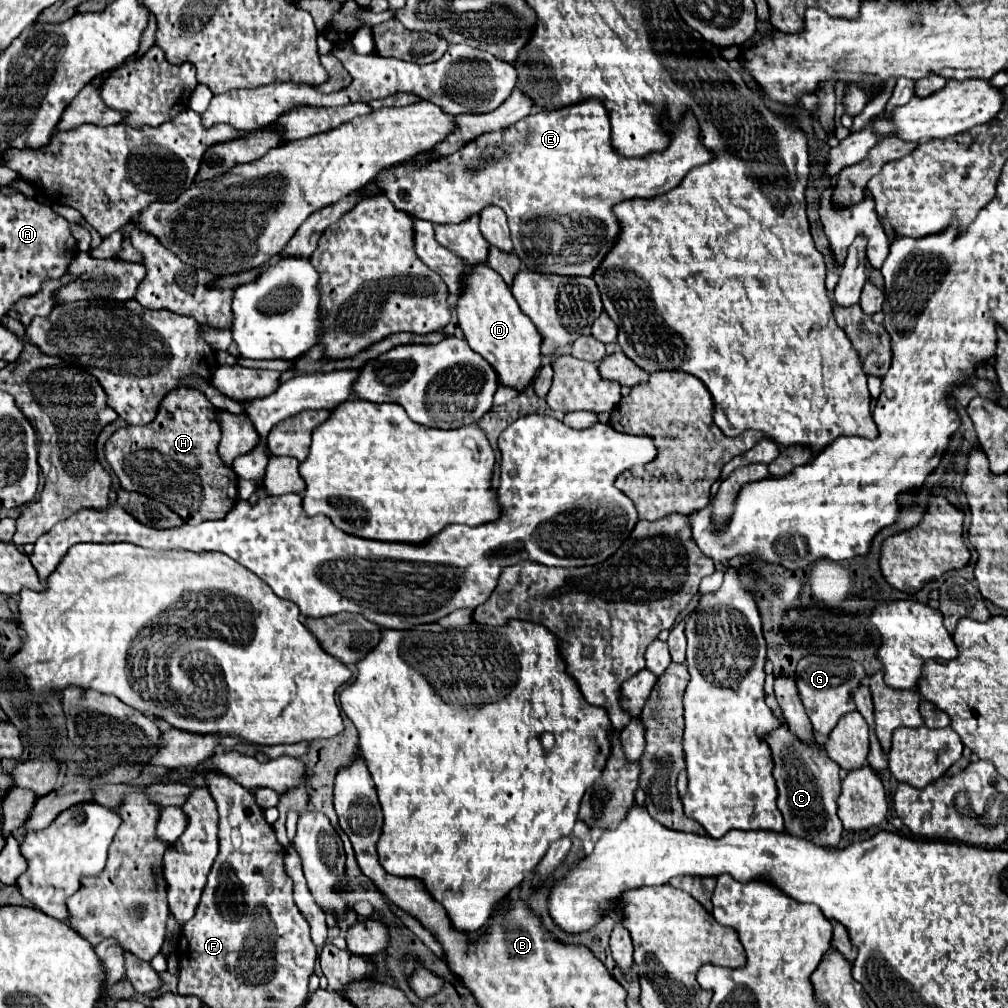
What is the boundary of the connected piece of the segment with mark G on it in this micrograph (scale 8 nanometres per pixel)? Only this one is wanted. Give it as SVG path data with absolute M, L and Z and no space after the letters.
M808 656L802 658L796 666L796 686L802 698L802 704L806 708L806 714L820 734L830 734L836 726L838 718L846 712L852 712L856 708L852 700L854 688L864 680L864 668L848 658L824 658L824 656Z

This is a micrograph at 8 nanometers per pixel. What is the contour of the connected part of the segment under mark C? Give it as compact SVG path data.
M786 724L774 730L766 738L766 742L770 744L774 756L778 808L786 820L786 834L804 838L822 848L836 848L842 834L842 822L838 818L836 802L836 798L840 796L840 766L832 762L824 752L800 742L794 734L788 732Z

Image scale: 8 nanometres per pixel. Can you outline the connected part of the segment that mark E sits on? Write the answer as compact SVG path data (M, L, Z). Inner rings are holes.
M586 100L556 112L534 114L512 124L512 128L504 132L482 134L472 140L472 144L466 144L462 150L444 158L432 158L432 154L422 152L416 158L380 170L374 182L384 190L384 196L398 210L430 220L434 224L462 222L468 216L478 214L484 206L496 204L508 216L514 254L522 260L524 268L542 274L592 276L596 266L602 262L600 258L604 258L604 254L612 248L618 234L618 224L612 214L614 204L634 196L664 194L676 188L692 168L712 160L712 154L700 144L696 128L696 120L692 118L692 114L688 114L672 132L668 150L664 150L662 154L628 160L618 156L610 146L610 120L604 104L600 100ZM558 246L566 246L564 256L558 254Z

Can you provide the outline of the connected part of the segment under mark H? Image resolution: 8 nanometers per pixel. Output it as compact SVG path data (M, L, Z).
M176 388L172 394L164 396L156 418L148 426L124 426L118 428L110 440L104 444L106 462L116 472L120 486L124 490L140 492L148 498L164 502L170 510L174 510L188 524L200 524L204 520L224 518L226 512L236 504L236 474L230 466L224 466L218 456L220 442L220 426L214 420L214 406L208 398L194 388Z

